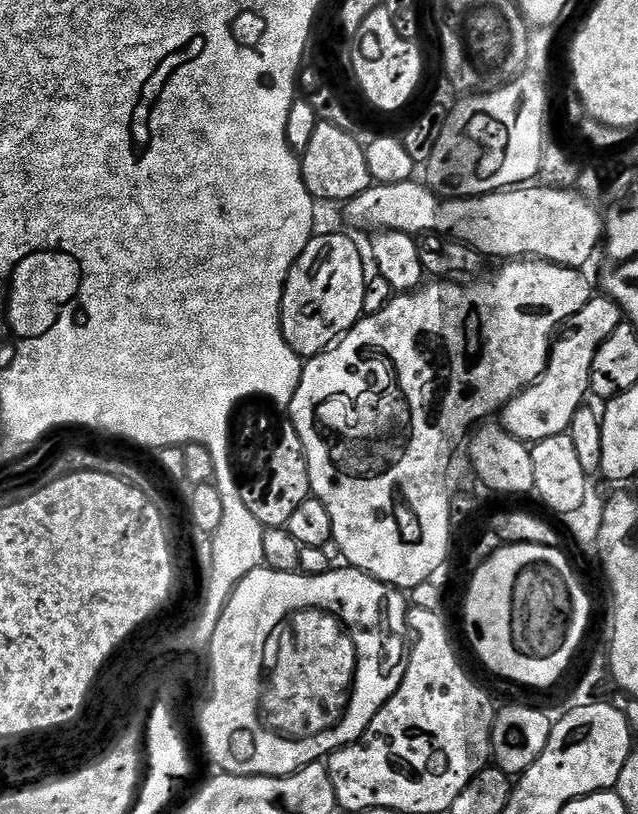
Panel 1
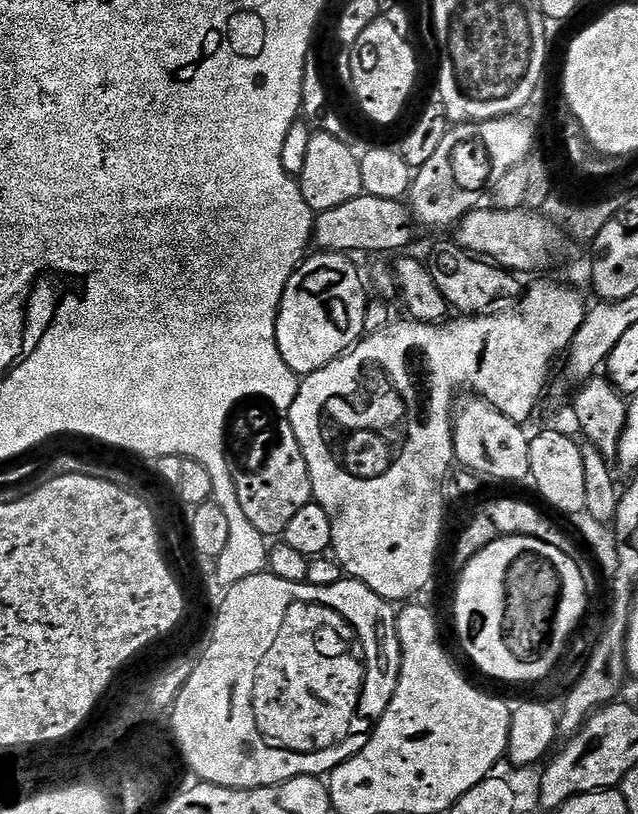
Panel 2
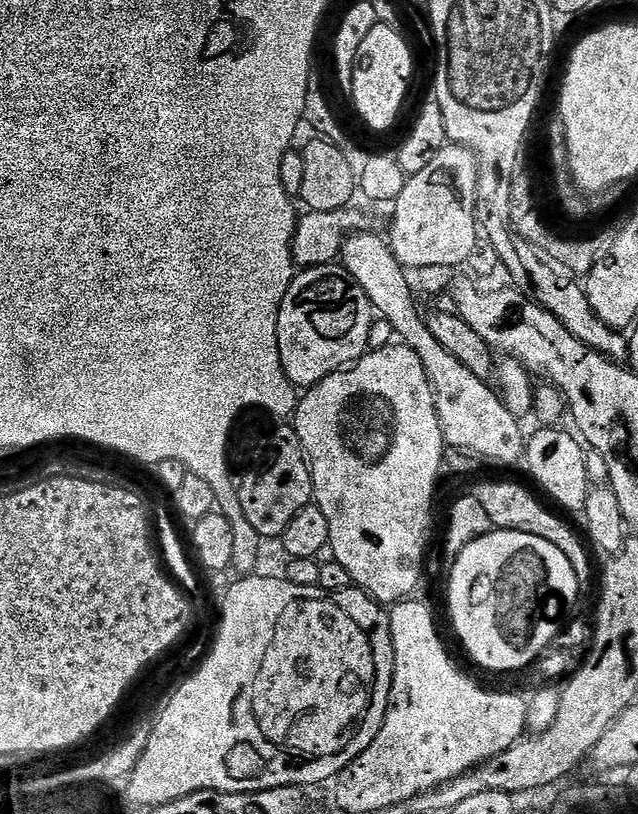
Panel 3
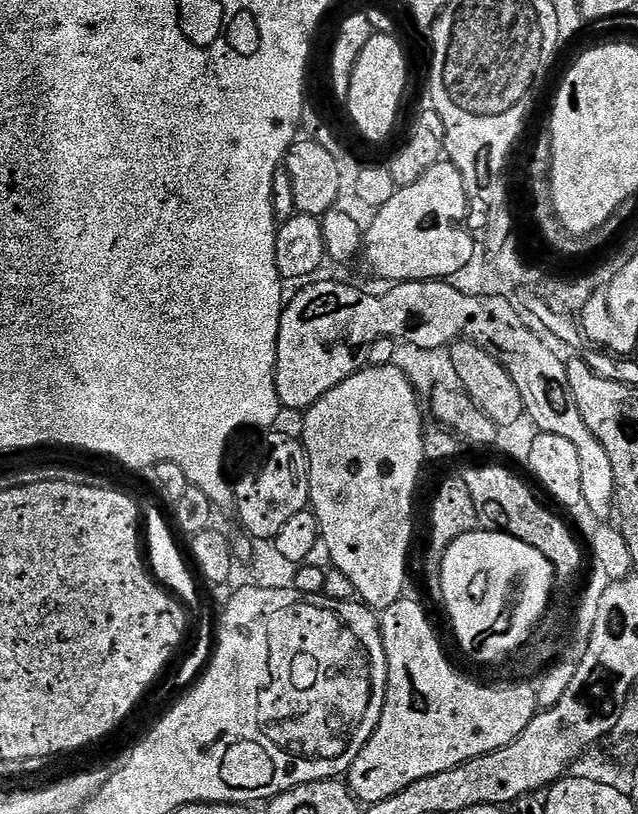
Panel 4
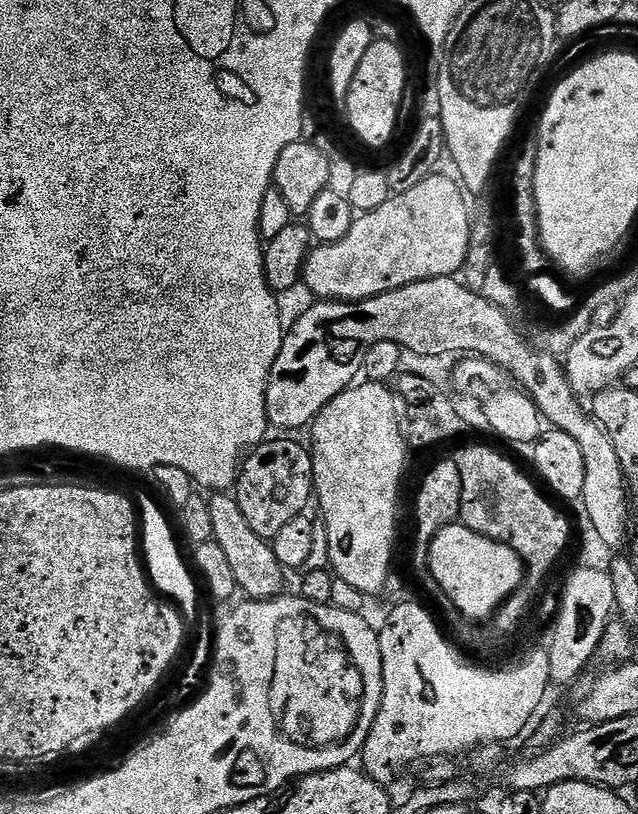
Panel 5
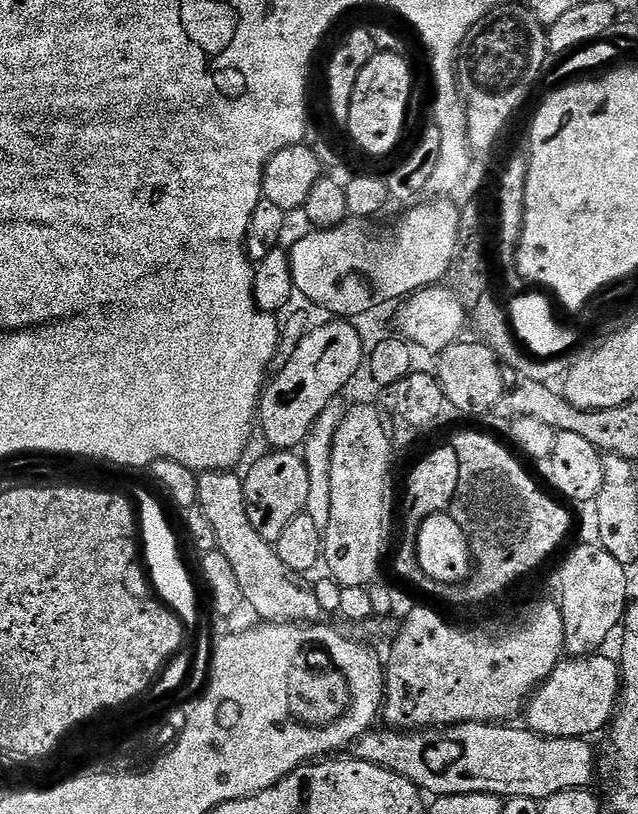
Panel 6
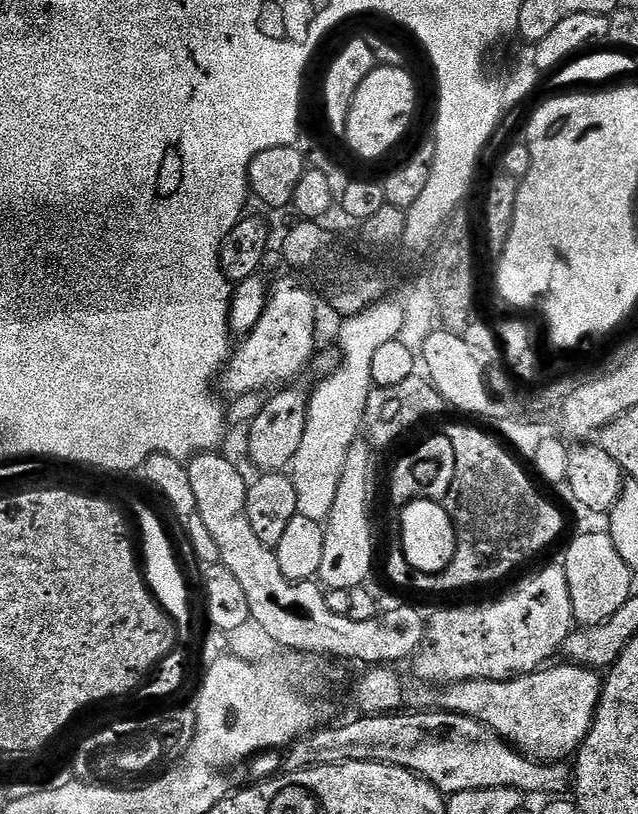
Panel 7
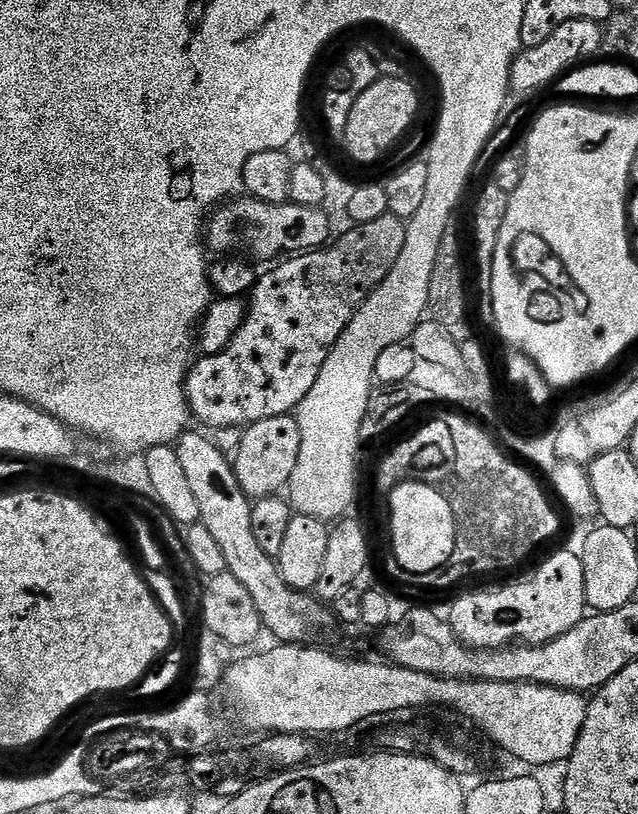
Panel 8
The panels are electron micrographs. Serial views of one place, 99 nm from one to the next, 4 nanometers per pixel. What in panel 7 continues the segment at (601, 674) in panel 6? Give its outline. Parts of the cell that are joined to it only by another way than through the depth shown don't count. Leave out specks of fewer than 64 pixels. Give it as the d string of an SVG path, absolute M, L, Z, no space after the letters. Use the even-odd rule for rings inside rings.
M553 663L511 680L461 680L436 687L418 682L410 689L396 670L388 666L372 666L357 682L352 696L365 716L395 714L403 708L436 709L468 716L485 724L525 756L541 762L564 762L590 734L592 719L600 705L602 676L599 671L583 668L580 664L563 663Z

